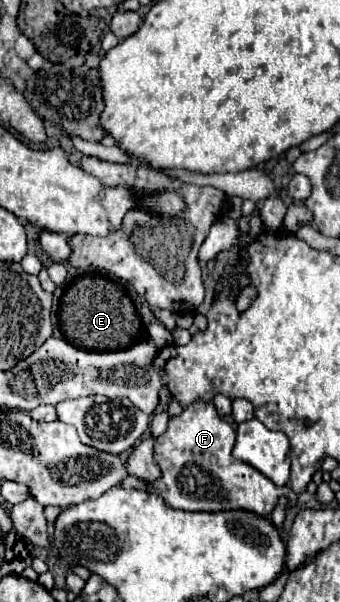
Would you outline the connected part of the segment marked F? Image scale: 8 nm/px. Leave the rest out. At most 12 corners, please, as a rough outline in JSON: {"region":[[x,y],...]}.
{"region":[[212,402],[170,418],[148,492],[186,512],[270,516],[290,486],[232,456]]}

